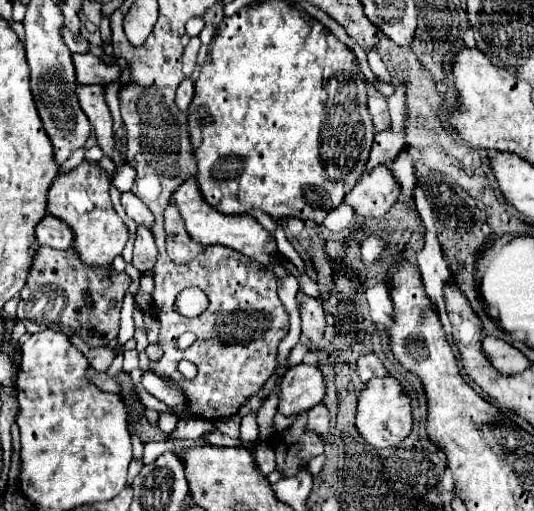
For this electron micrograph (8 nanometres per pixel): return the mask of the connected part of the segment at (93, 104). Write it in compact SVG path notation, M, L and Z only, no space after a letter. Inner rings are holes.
M79 85L77 95L79 95L81 109L85 111L91 125L95 127L97 145L105 151L105 155L111 155L113 139L107 139L107 133L113 131L113 117L111 117L107 103L105 103L105 89L95 87L95 85L91 85L91 87Z

